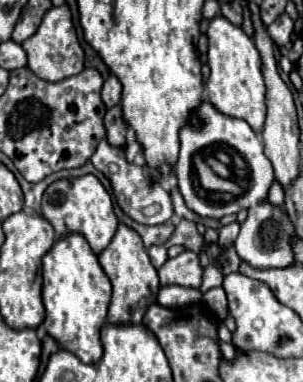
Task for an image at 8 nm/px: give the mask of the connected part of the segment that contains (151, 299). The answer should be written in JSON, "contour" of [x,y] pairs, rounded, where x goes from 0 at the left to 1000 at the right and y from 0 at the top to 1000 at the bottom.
{"contour":[[[396,584],[363,641],[343,657],[330,657],[323,683],[370,741],[370,788],[363,788],[363,809],[356,809],[356,846],[462,846],[482,809],[495,804],[495,793],[515,793],[515,772],[528,757],[521,715],[495,688],[469,620],[422,589]]]}

